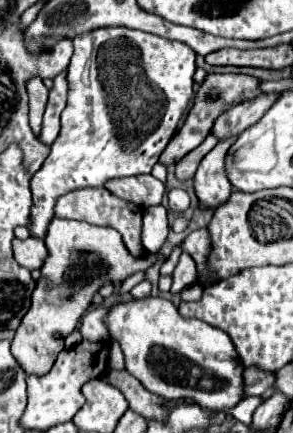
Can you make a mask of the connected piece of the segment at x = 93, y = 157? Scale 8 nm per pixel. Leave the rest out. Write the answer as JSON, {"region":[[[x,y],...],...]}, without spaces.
{"region":[[[103,27],[73,39],[73,57],[67,67],[69,97],[61,113],[61,131],[51,145],[51,153],[39,171],[31,175],[31,237],[45,239],[53,219],[55,199],[81,187],[99,187],[113,177],[151,173],[161,151],[171,141],[183,111],[193,95],[195,51],[179,41],[169,41],[145,31],[127,27]]]}

